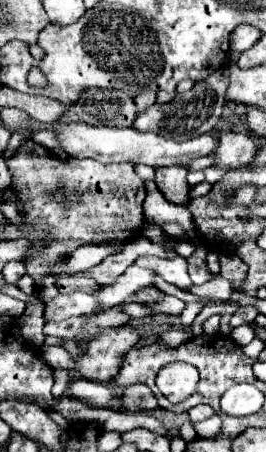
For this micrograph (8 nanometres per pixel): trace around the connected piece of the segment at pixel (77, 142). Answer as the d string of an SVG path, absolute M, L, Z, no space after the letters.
M55 122L53 132L59 140L59 146L71 156L71 158L93 158L97 162L135 162L135 164L147 164L153 168L159 166L173 166L173 164L191 164L195 158L207 156L215 150L217 140L213 134L203 134L193 140L175 142L167 140L159 134L147 134L137 132L127 126L89 126L83 122Z

